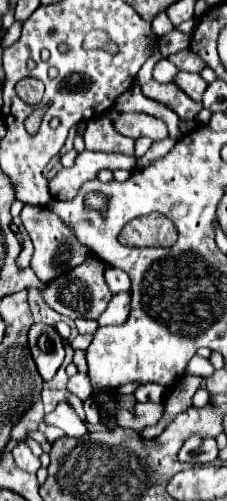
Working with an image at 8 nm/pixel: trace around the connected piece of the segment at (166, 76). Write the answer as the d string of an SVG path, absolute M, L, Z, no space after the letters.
M161 60L161 62L155 66L153 78L155 78L157 82L171 82L175 74L177 74L177 68L175 68L169 60Z

